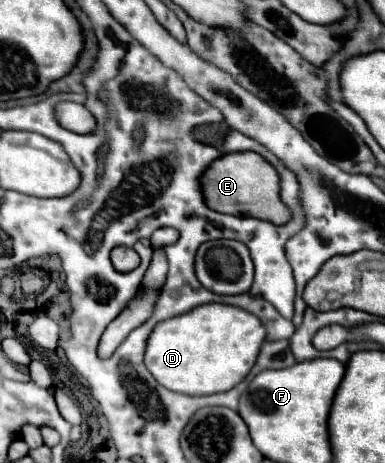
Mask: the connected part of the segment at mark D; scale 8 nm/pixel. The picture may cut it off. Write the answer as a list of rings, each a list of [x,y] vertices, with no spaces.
[[[202,304],[186,314],[162,320],[148,336],[144,364],[164,388],[188,396],[234,388],[254,366],[264,342],[264,328],[252,314],[224,304]]]

